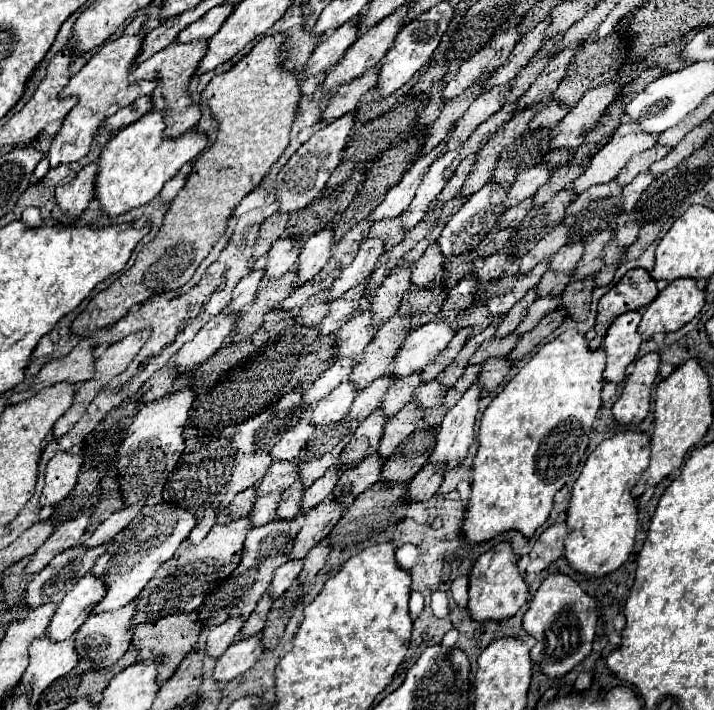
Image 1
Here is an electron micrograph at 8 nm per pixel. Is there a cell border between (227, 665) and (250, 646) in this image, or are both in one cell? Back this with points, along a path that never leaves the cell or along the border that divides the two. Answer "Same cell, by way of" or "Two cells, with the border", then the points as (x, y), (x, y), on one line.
Same cell, by way of (238, 653)

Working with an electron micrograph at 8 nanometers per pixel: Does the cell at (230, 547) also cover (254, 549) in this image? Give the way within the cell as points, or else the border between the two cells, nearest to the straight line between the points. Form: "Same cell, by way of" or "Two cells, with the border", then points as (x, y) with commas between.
Two cells, with the border (197, 611), (205, 603), (206, 596), (213, 593), (239, 566), (245, 539), (248, 532), (254, 527)

